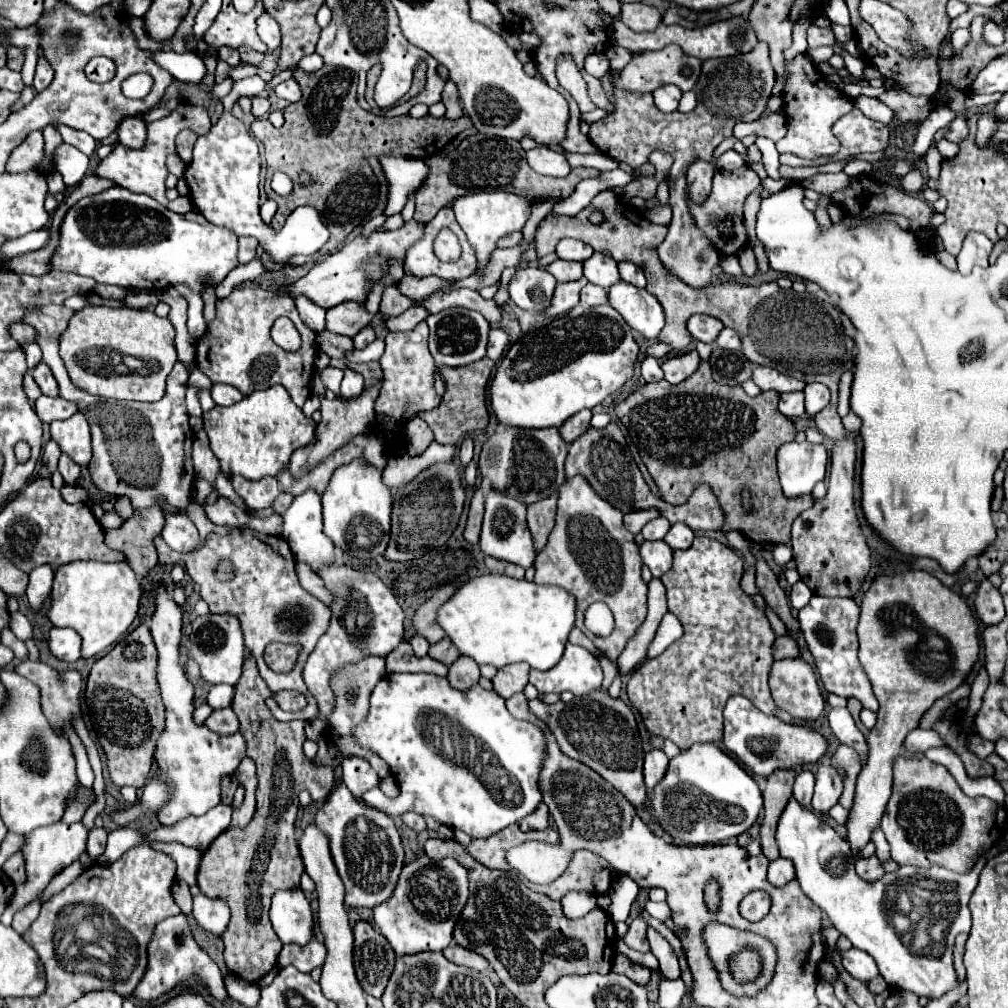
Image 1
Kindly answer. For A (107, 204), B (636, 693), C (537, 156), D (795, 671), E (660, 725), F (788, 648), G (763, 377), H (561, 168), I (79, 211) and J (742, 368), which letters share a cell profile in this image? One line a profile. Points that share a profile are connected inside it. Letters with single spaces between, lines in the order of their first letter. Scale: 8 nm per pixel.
A I
B E
C H
D
F
G
J

